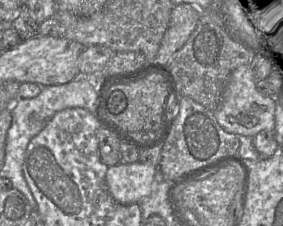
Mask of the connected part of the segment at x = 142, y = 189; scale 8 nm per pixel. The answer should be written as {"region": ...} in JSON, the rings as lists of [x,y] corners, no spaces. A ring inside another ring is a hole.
{"region":[[[143,162],[119,163],[109,166],[106,185],[111,196],[119,203],[139,203],[149,196],[158,180],[158,167]]]}

